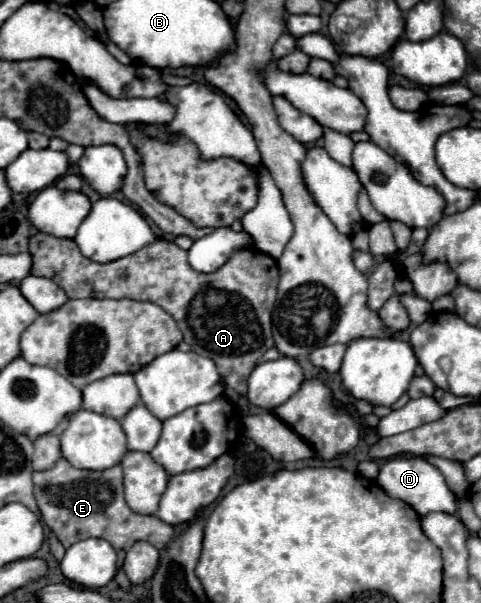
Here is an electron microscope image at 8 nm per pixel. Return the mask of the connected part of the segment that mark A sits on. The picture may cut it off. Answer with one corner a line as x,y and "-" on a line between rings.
38,232
30,238
30,252
34,258
32,274
54,280
70,298
130,298
148,300
164,308
176,320
192,352
214,360
226,386
238,394
246,394
248,376
262,354
274,346
270,314
280,274
276,260
256,248
236,252
212,274
192,270
186,252
168,240
158,240
126,258
98,264
82,256
74,240

